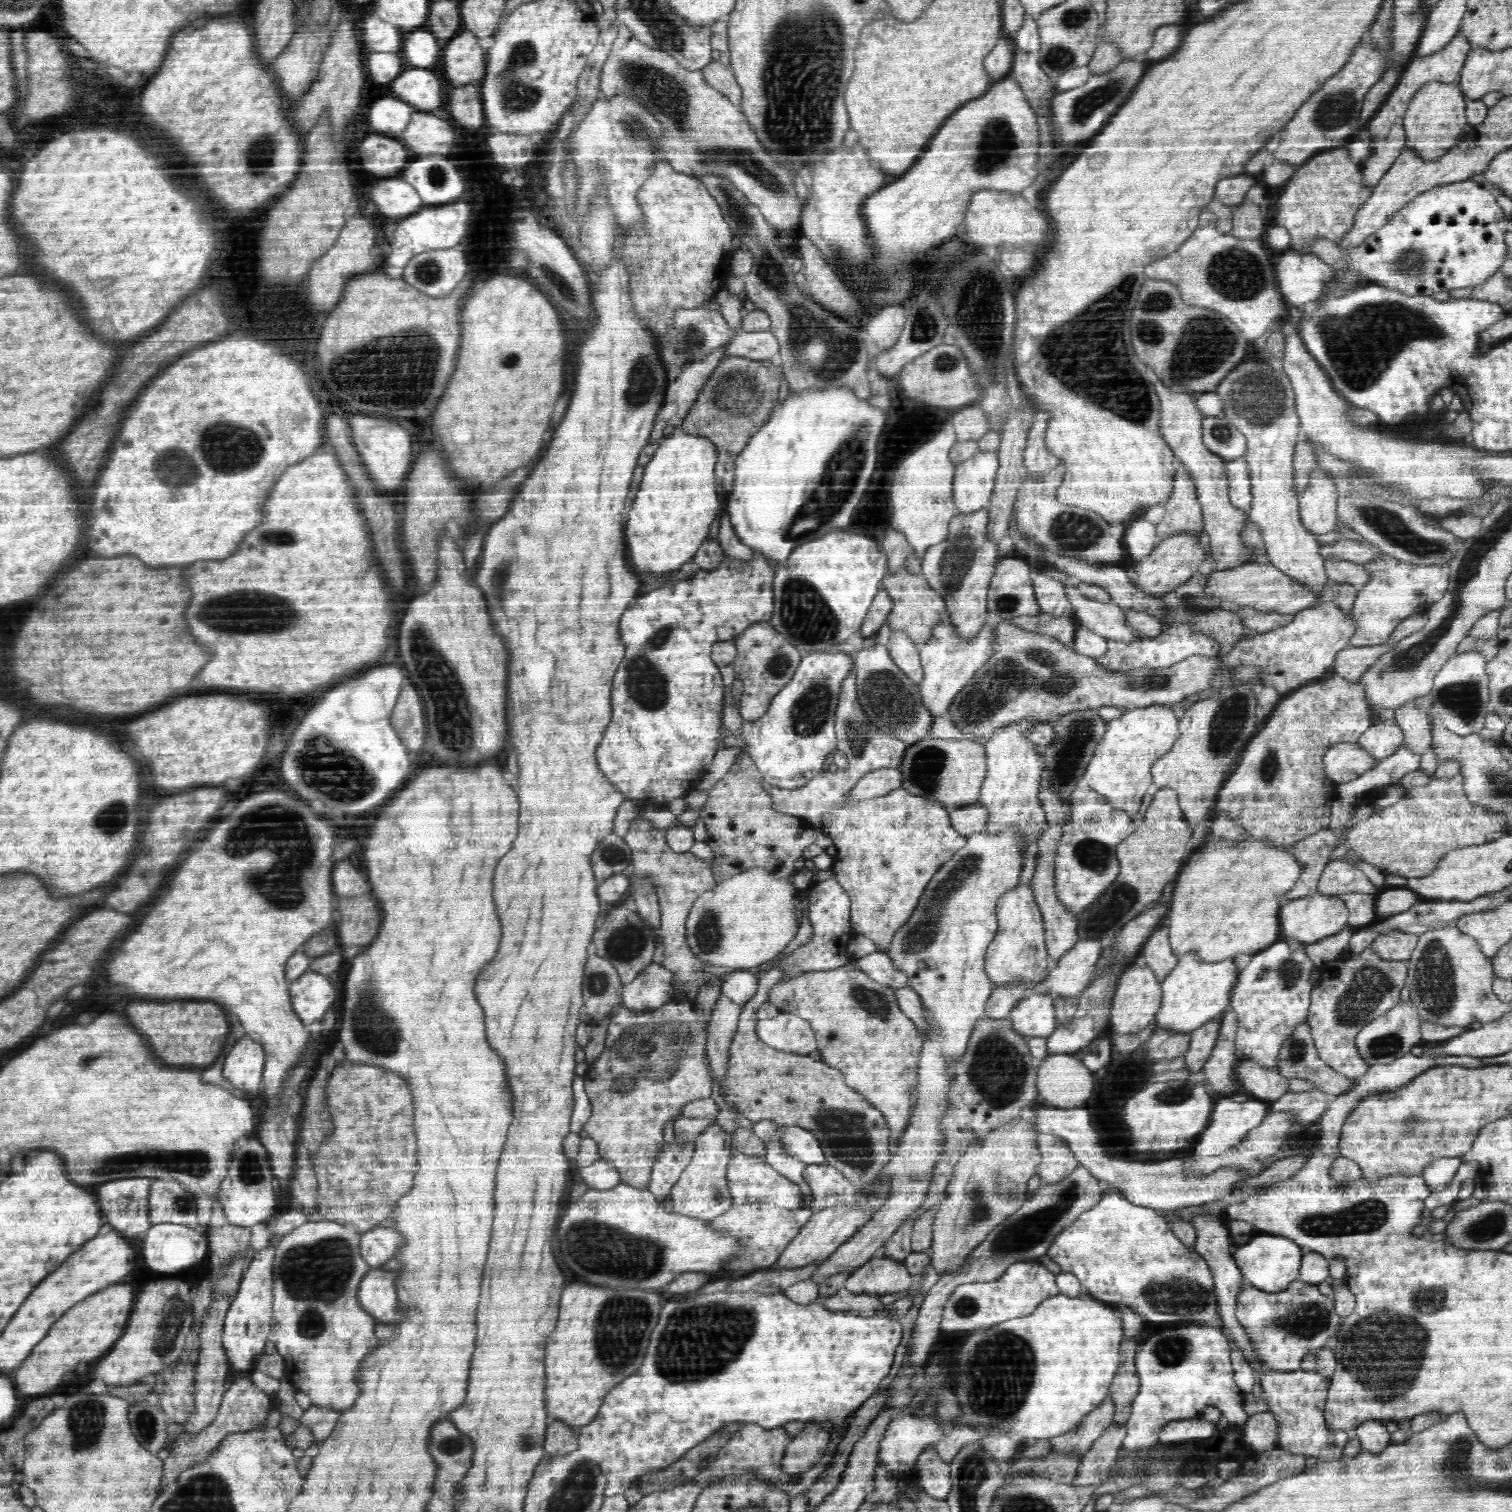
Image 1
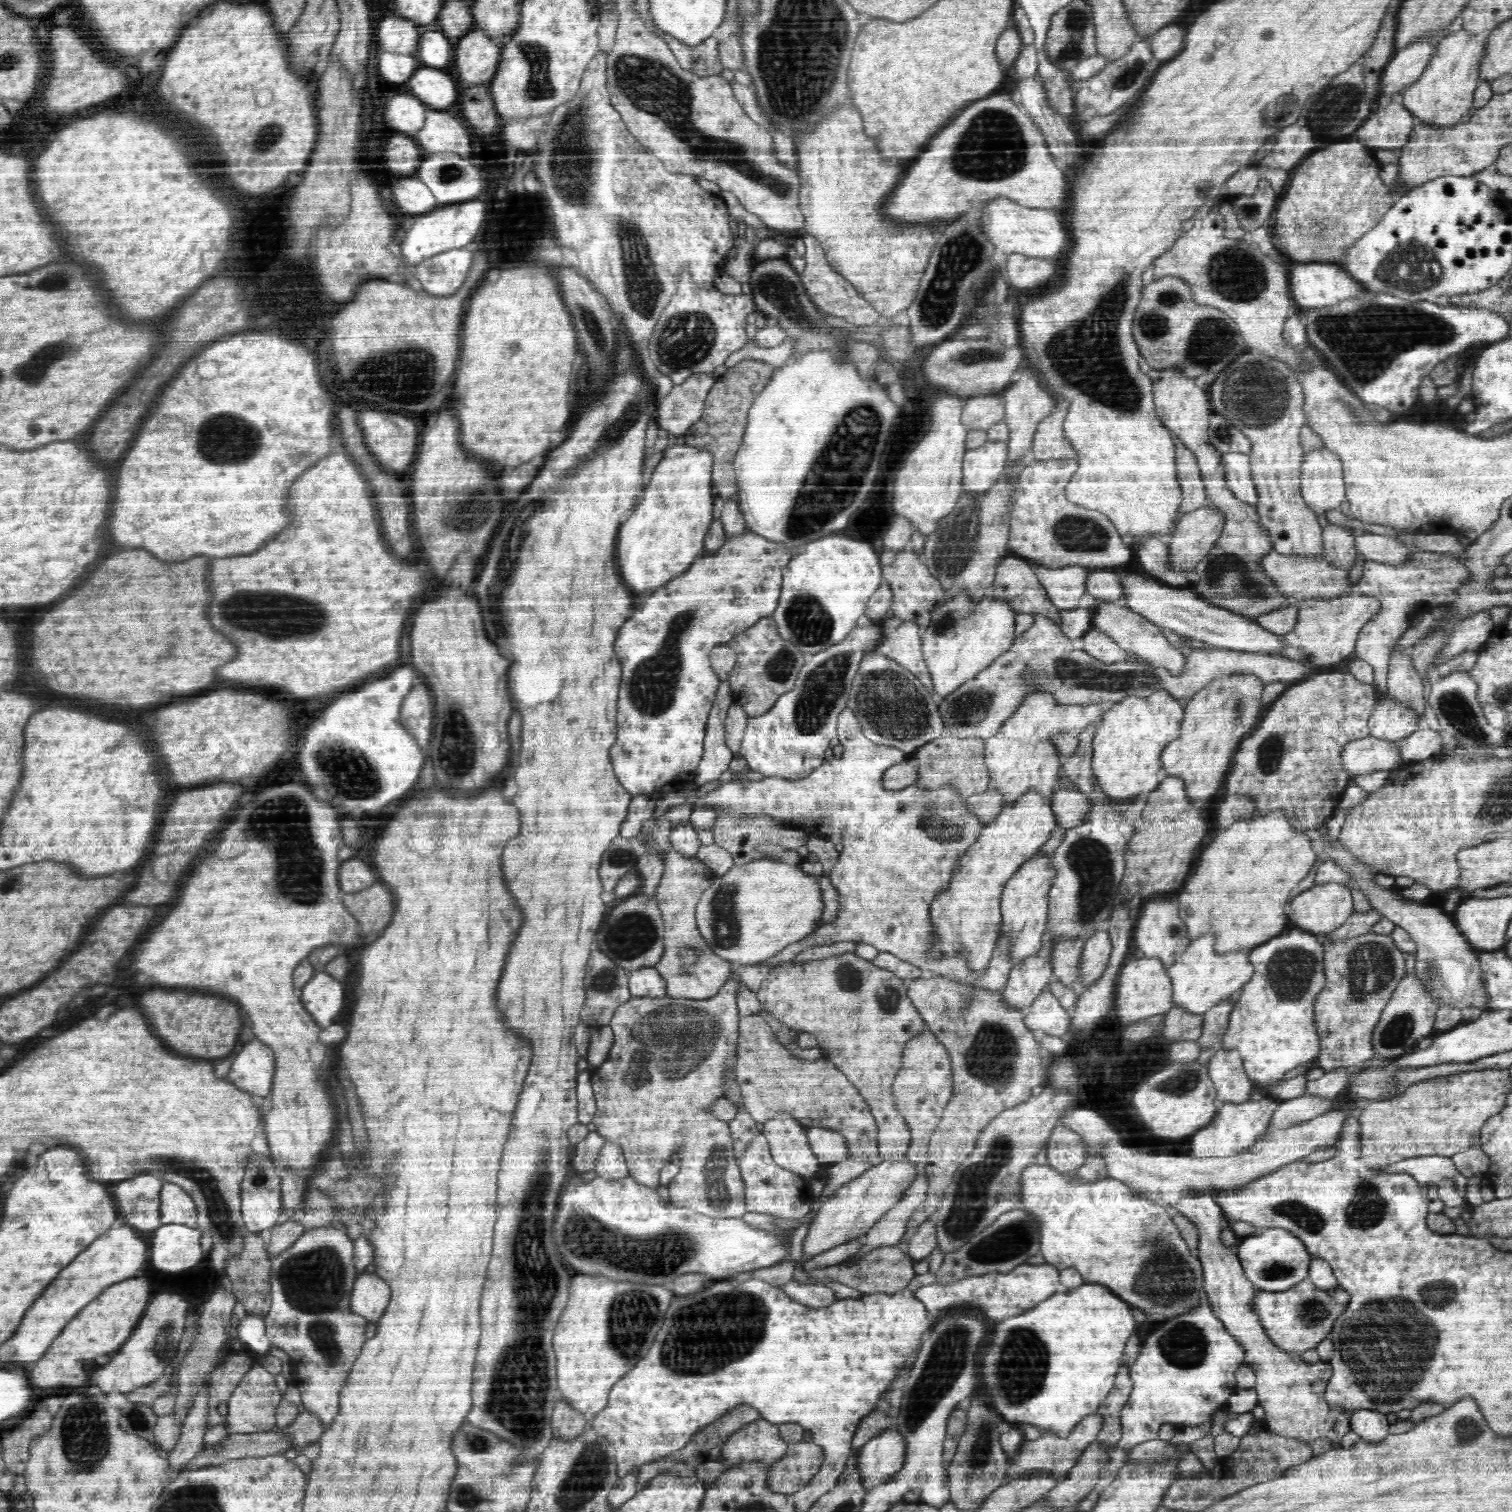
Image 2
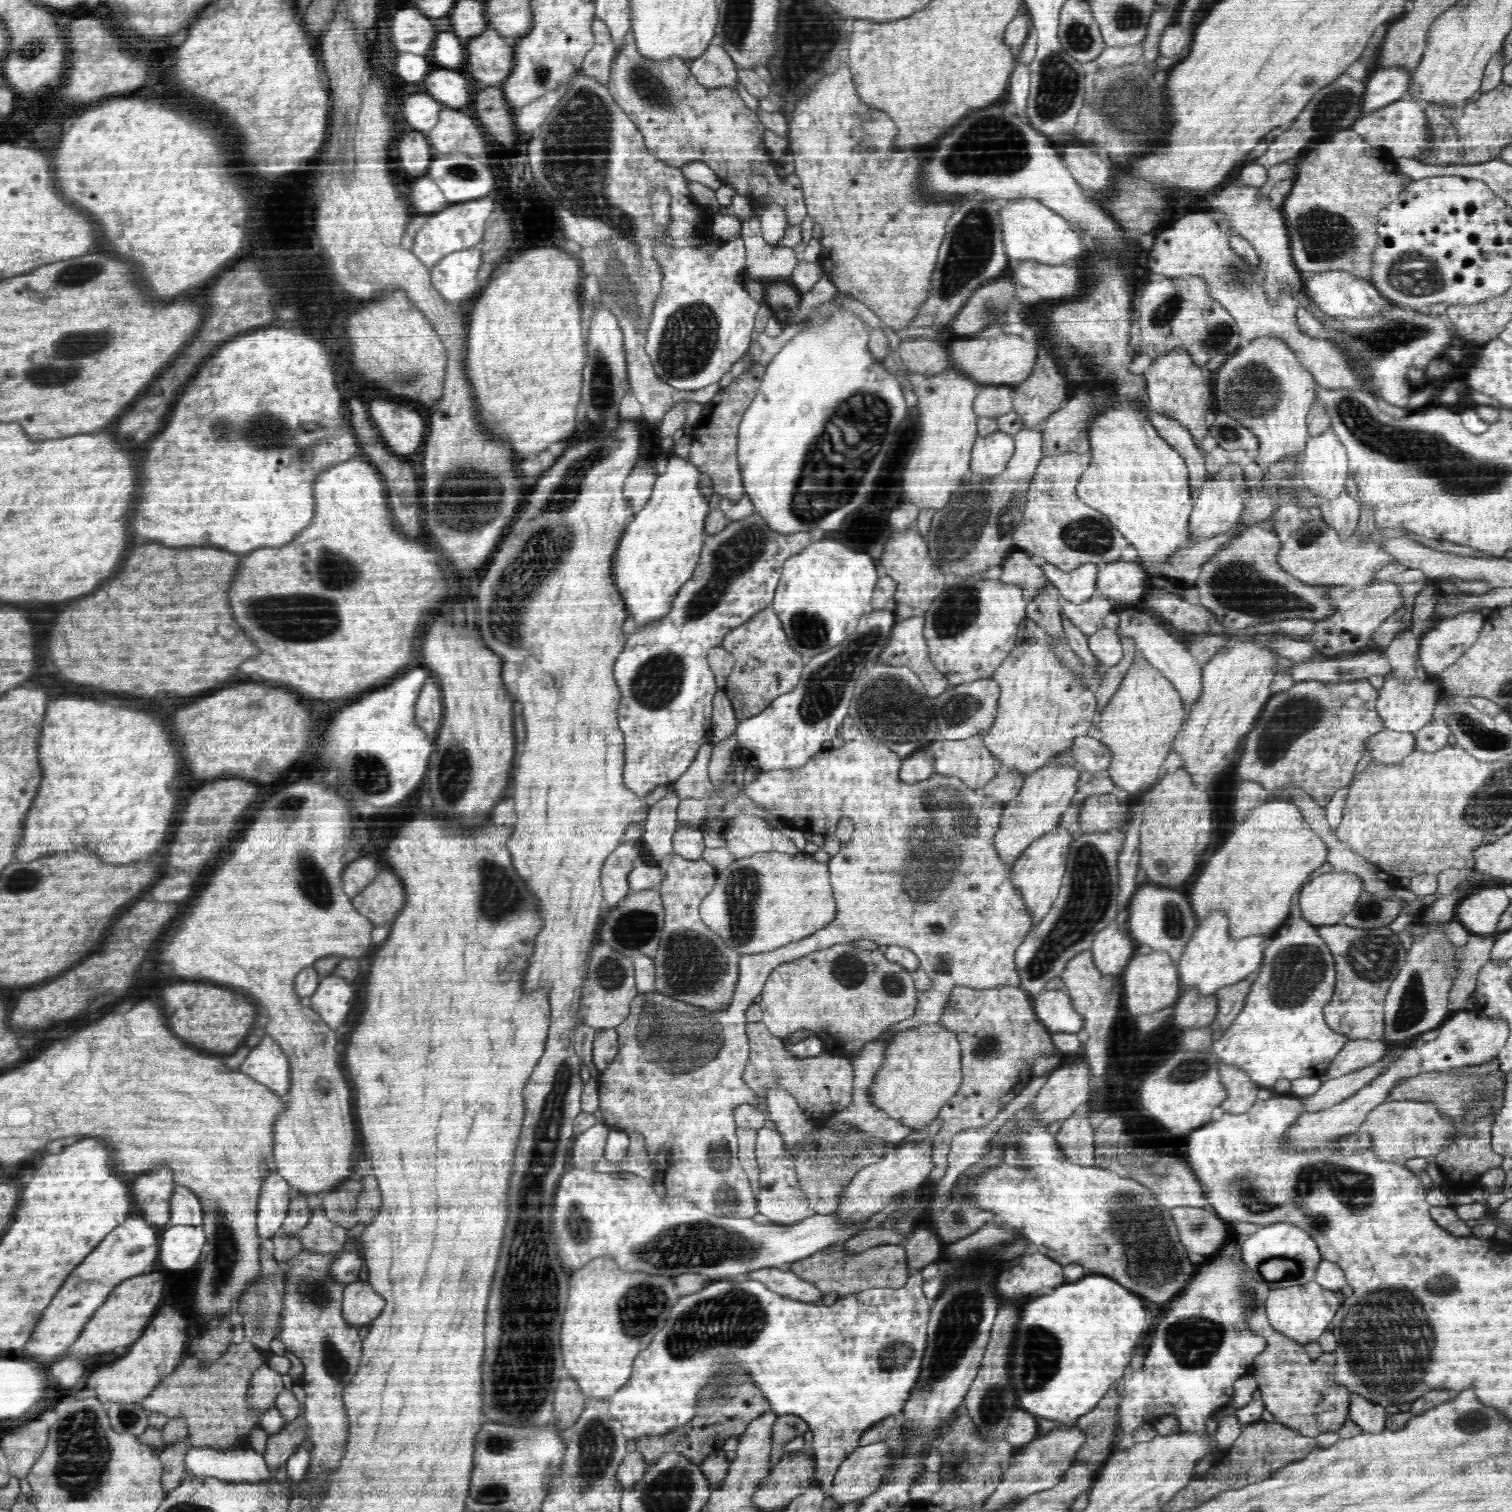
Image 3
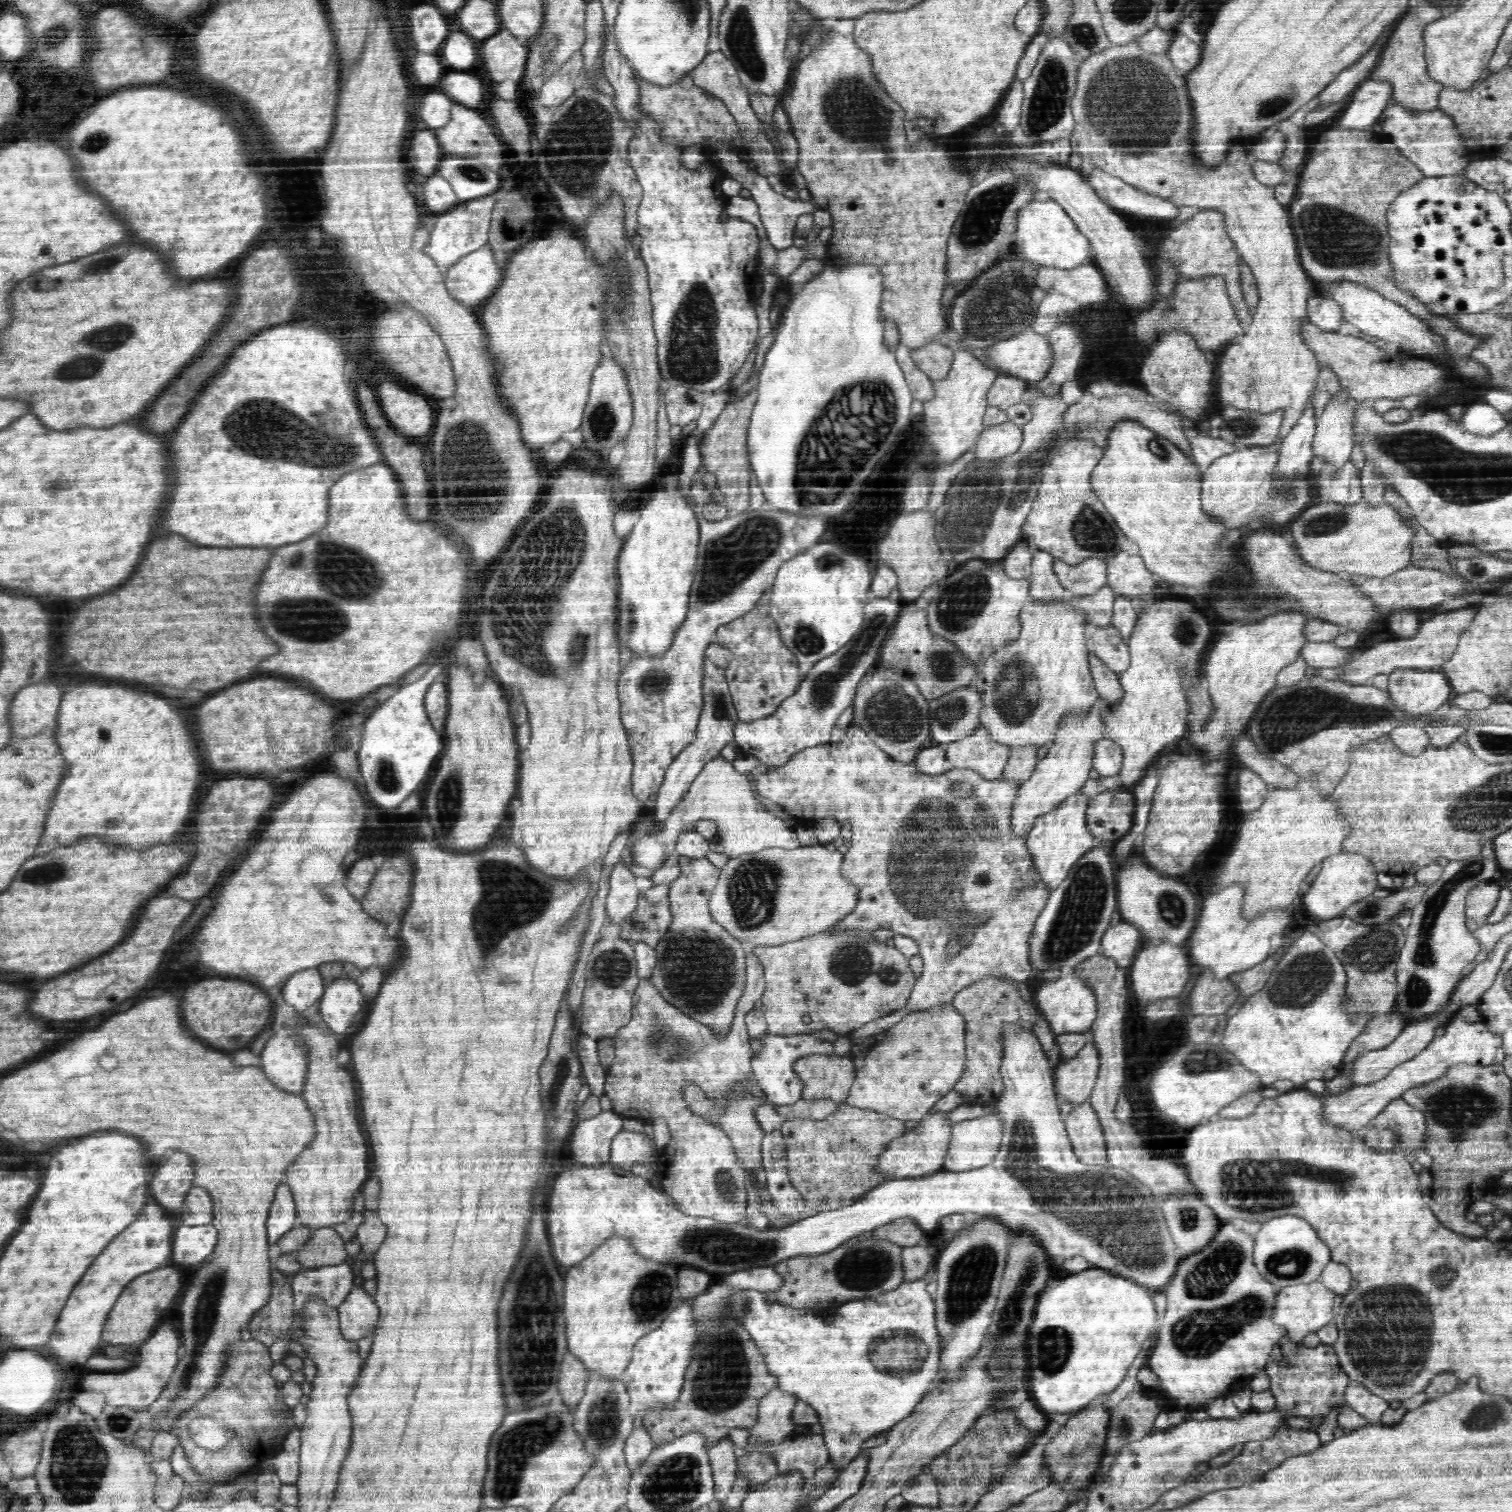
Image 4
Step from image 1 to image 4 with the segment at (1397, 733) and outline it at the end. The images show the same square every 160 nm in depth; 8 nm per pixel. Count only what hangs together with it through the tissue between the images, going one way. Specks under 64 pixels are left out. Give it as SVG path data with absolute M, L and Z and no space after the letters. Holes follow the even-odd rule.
M1398 668L1389 674L1387 691L1407 712L1424 714L1449 701L1451 681L1442 669Z

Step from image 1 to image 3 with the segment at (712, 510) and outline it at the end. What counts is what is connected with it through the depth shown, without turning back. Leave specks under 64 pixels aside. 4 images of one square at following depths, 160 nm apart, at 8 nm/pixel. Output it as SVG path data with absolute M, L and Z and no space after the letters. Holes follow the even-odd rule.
M676 454L672 455L662 474L657 476L648 502L640 510L640 514L636 514L634 520L628 524L624 540L620 540L620 548L616 550L614 560L614 578L626 602L626 608L628 612L632 612L638 628L644 628L644 624L658 622L670 614L679 588L692 578L698 564L706 534L705 521L711 509L709 501L698 487L700 474L700 469L693 465L692 461L680 458Z

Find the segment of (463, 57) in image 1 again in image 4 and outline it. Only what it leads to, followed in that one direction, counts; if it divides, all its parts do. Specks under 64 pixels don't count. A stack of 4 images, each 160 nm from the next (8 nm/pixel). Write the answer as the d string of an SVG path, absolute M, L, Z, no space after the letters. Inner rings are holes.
M502 28L494 36L481 43L480 60L484 60L486 70L488 70L492 80L496 82L508 79L522 81L527 72L527 62L532 43L533 40L514 36L508 29Z

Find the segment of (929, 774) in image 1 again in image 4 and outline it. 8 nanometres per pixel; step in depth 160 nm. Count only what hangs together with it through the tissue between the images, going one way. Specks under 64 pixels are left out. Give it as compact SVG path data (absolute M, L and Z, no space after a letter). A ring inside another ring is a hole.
M982 724L962 740L945 747L948 760L956 768L973 768L988 780L1002 778L1012 748L996 740L991 729Z

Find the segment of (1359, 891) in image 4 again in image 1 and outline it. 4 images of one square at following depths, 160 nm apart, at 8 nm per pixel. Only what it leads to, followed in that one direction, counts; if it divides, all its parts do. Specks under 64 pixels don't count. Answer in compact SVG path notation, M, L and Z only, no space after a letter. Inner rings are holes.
M1316 893L1313 896L1288 901L1279 912L1280 929L1283 930L1281 938L1302 940L1306 944L1318 942L1347 928L1348 917L1347 905L1340 896Z

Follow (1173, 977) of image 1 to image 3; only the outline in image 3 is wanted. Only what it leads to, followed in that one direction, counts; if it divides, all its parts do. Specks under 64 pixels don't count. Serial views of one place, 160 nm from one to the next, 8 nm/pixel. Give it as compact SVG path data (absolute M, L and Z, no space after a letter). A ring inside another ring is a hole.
M1214 912L1208 918L1201 918L1194 936L1188 941L1177 962L1182 992L1195 985L1200 993L1216 993L1224 986L1236 984L1244 978L1255 975L1262 964L1267 944L1274 938L1275 930L1236 941L1231 937L1230 928L1231 921L1220 912Z

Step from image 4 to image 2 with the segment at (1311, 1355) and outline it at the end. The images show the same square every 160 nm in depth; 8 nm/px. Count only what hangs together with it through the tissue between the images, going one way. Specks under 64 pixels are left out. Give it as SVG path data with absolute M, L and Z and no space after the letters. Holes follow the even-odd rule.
M1188 1193L1171 1206L1197 1228L1198 1256L1204 1273L1205 1293L1210 1299L1212 1309L1226 1325L1227 1331L1247 1348L1244 1361L1256 1373L1255 1389L1259 1405L1266 1412L1263 1421L1265 1428L1310 1443L1318 1438L1328 1438L1339 1447L1342 1436L1351 1430L1353 1412L1344 1408L1331 1408L1326 1399L1327 1384L1332 1377L1331 1363L1319 1361L1308 1364L1302 1361L1300 1355L1278 1348L1267 1335L1254 1307L1258 1288L1248 1280L1237 1254L1232 1253L1220 1239L1224 1216L1220 1205L1214 1199L1213 1195L1207 1193Z

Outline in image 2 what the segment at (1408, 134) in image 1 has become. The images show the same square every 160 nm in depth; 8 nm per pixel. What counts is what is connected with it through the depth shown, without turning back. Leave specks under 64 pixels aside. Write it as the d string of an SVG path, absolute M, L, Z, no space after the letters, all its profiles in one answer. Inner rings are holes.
M1456 26L1454 29L1451 29L1450 33L1444 35L1442 39L1440 44L1438 44L1436 54L1430 60L1430 64L1424 68L1420 78L1402 92L1403 104L1414 113L1416 123L1426 121L1426 123L1432 123L1436 127L1456 124L1473 107L1473 96L1479 83L1480 66L1482 66L1482 60L1487 56L1489 47L1488 36L1484 37L1483 40L1478 33L1468 31L1464 27L1459 28Z

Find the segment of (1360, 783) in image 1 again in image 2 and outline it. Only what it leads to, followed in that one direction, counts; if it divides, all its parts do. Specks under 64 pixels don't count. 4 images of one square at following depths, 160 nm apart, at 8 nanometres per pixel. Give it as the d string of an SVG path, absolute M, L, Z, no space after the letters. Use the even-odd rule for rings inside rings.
M1424 726L1399 741L1401 761L1395 767L1400 768L1400 764L1411 763L1412 760L1424 760L1440 751L1442 751L1441 732Z

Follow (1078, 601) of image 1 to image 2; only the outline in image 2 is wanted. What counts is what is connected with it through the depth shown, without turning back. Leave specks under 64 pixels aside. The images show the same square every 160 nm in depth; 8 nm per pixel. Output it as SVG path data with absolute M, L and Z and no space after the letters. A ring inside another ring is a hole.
M1098 601L1095 606L1093 628L1105 632L1113 638L1124 650L1130 651L1142 661L1158 668L1164 668L1170 675L1184 675L1187 672L1186 651L1174 647L1163 633L1163 628L1134 612L1123 603Z

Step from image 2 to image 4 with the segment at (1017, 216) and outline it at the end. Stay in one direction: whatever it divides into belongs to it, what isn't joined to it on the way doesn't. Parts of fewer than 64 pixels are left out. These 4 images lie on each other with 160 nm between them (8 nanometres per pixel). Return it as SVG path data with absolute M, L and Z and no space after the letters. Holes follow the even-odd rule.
M1038 200L1019 212L1018 228L1014 236L1015 245L1036 264L1056 266L1072 270L1081 264L1092 261L1091 240L1077 227L1075 220L1066 214L1065 208L1056 200Z

